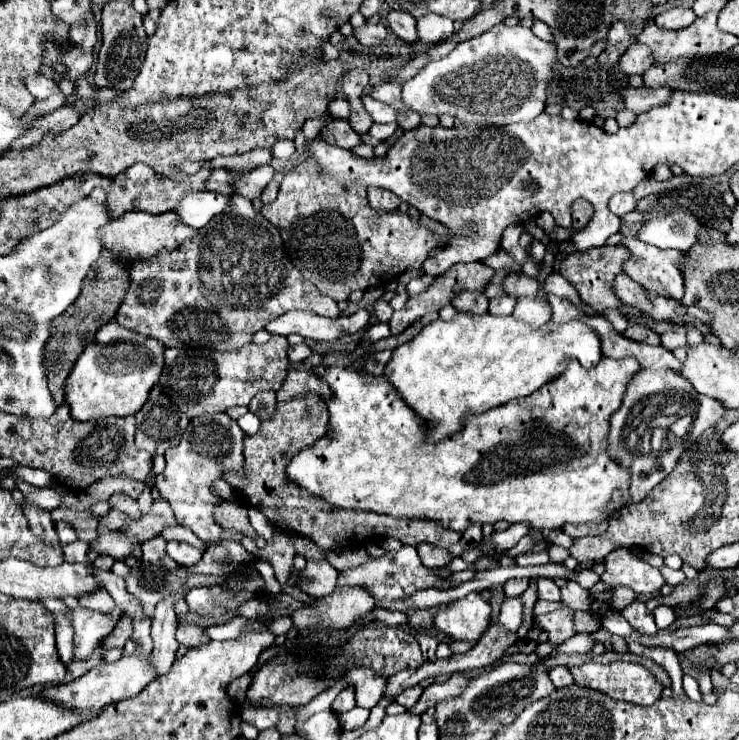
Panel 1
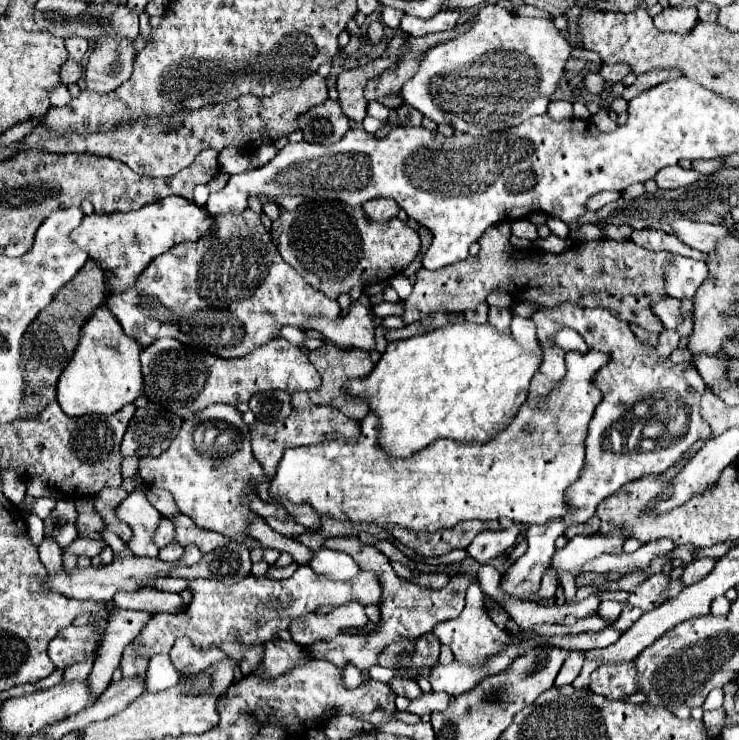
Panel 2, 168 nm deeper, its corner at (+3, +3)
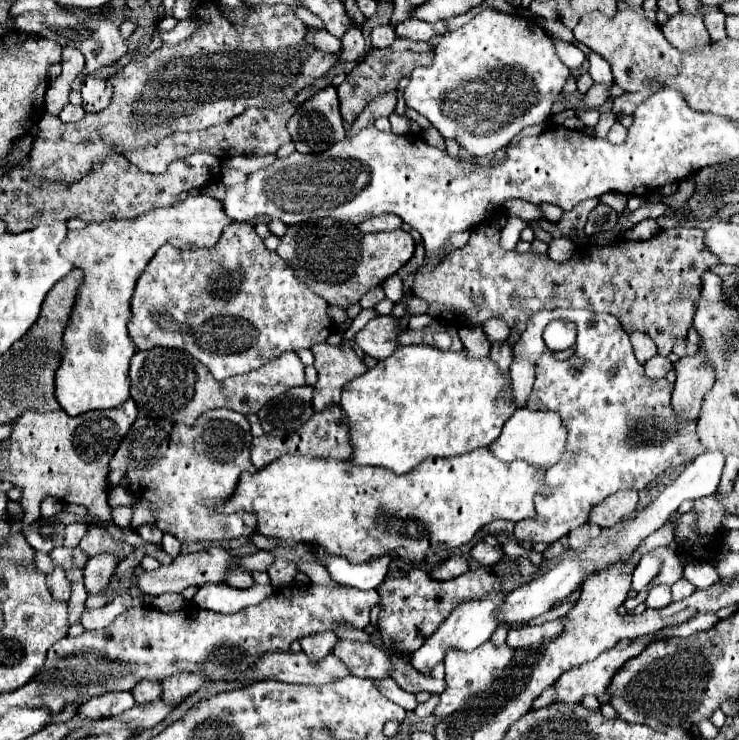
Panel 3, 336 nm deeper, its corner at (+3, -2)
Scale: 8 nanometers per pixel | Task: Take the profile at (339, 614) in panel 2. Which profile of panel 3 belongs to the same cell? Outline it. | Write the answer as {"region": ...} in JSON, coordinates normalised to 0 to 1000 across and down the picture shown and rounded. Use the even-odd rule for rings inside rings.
{"region":[[[436,854],[436,857],[425,857],[425,859],[414,859],[406,865],[409,881],[422,889],[422,892],[436,892],[441,884],[449,881],[449,876],[455,873],[457,859],[452,854]]]}

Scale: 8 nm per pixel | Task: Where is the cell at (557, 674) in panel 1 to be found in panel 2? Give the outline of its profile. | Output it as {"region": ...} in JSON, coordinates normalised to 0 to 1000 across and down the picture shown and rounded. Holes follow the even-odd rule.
{"region":[[[774,880],[774,882],[766,888],[766,893],[763,893],[763,899],[760,899],[760,904],[758,904],[750,926],[752,926],[752,928],[771,926],[771,923],[782,915],[782,909],[785,909],[785,904],[788,904],[788,896],[790,896],[790,882]]]}

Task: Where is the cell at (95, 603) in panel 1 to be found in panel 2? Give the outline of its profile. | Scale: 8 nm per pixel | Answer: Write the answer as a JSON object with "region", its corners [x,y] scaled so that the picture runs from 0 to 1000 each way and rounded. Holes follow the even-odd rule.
{"region":[[[152,820],[152,831],[146,836],[141,861],[130,880],[127,904],[122,909],[124,928],[130,928],[130,934],[141,934],[149,926],[152,909],[162,899],[168,874],[192,853],[192,847],[203,839],[203,834],[206,831],[198,826]]]}

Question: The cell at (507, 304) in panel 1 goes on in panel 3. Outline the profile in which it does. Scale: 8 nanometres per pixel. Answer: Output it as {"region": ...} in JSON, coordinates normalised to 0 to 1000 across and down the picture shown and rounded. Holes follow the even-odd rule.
{"region":[[[671,462],[671,465],[666,465],[663,484],[666,484],[666,489],[677,497],[679,505],[690,503],[690,492],[693,492],[693,468],[685,465],[685,462]]]}

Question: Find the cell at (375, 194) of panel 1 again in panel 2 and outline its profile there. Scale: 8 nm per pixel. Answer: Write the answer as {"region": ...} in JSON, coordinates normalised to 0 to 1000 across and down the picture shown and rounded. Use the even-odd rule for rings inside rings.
{"region":[[[522,266],[501,269],[501,272],[495,272],[490,280],[493,280],[495,291],[503,293],[506,299],[525,299],[525,296],[536,293],[539,285],[541,285],[539,274],[530,272],[530,269],[522,269]]]}

